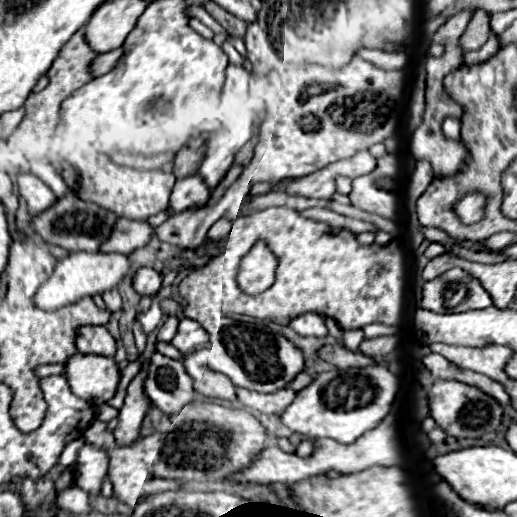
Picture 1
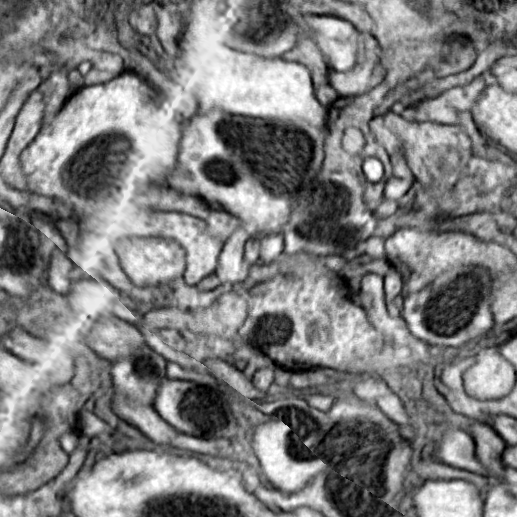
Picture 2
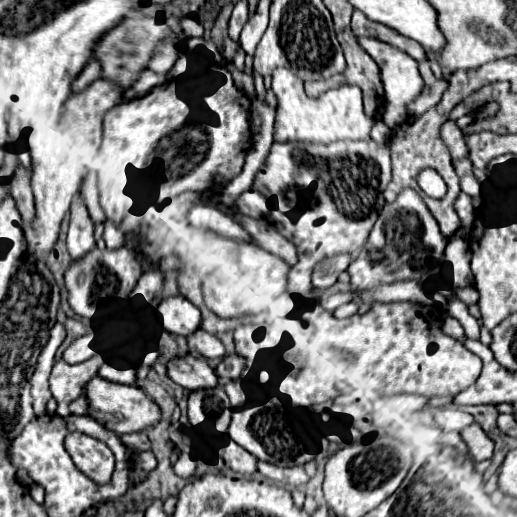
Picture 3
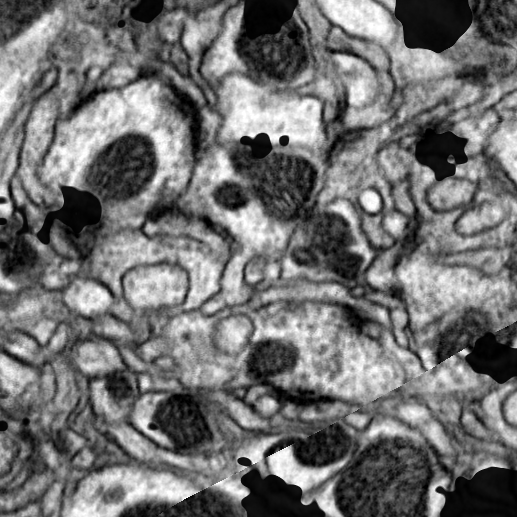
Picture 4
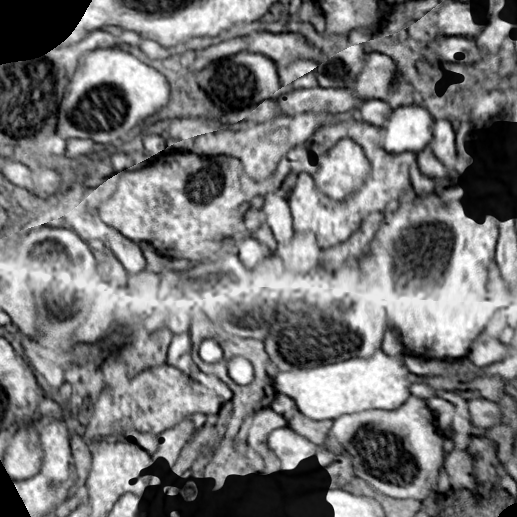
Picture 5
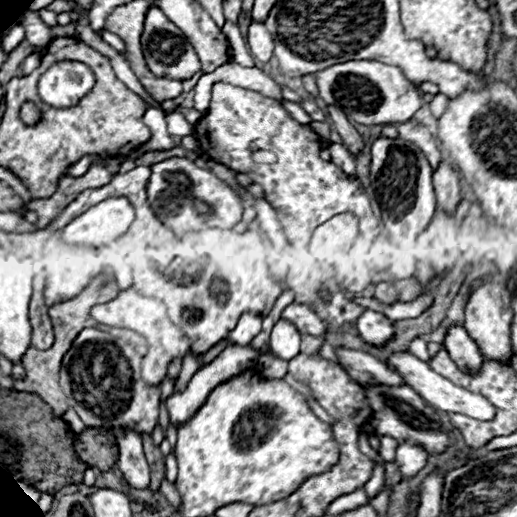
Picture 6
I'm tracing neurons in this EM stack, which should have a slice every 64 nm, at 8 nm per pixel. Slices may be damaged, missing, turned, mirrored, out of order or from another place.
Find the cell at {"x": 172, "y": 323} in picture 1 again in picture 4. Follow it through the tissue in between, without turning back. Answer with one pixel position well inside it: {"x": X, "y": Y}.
{"x": 155, "y": 349}

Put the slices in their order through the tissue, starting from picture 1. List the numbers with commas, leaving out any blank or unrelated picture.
1, 6, 3, 4, 2, 5

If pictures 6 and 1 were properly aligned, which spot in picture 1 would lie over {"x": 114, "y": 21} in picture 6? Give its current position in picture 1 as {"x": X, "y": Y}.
{"x": 516, "y": 268}

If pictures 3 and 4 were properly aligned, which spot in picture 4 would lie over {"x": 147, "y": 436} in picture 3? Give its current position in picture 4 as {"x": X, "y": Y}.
{"x": 49, "y": 427}

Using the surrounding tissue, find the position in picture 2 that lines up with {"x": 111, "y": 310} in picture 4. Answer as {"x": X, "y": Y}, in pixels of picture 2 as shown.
{"x": 108, "y": 277}

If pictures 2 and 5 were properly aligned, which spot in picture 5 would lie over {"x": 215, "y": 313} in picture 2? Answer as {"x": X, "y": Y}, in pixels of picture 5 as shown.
{"x": 269, "y": 162}

